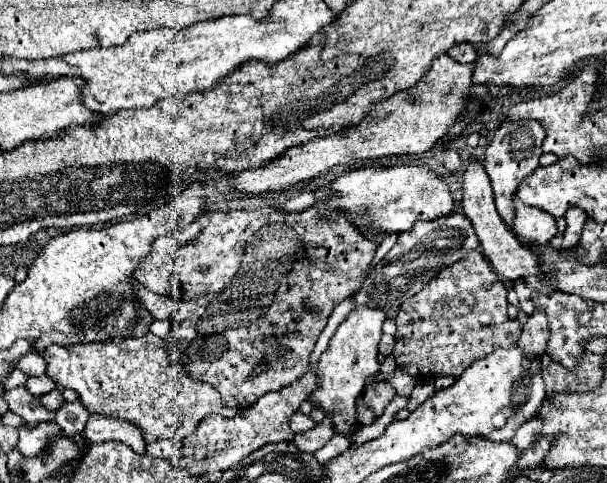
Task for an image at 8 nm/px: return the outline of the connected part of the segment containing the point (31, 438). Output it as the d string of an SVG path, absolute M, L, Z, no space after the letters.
M43 421L35 427L19 427L19 443L17 443L17 449L23 457L35 457L39 453L43 453L51 439L57 441L61 437L61 427L53 421Z

